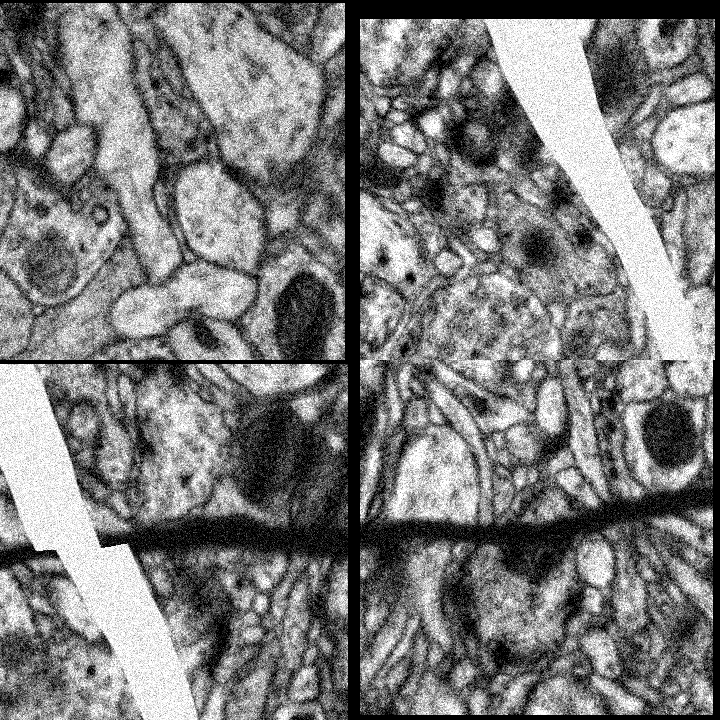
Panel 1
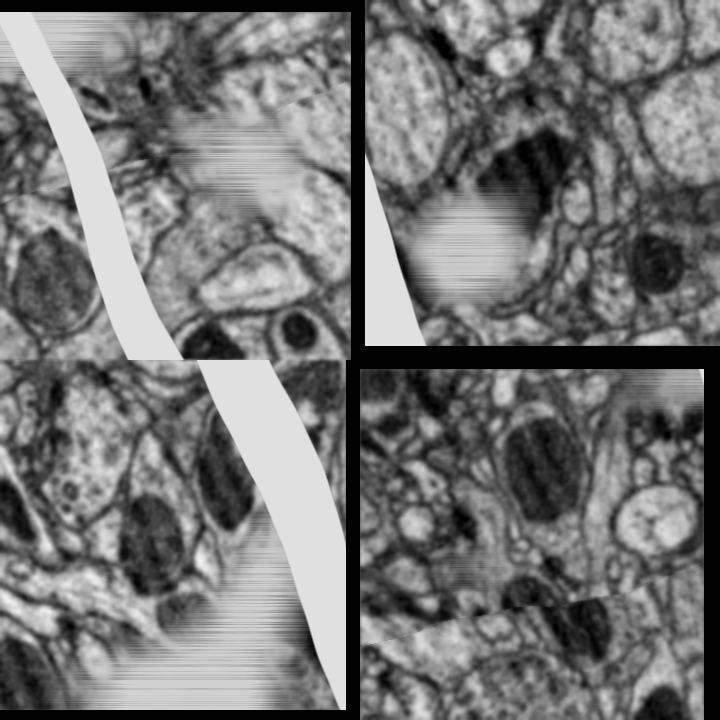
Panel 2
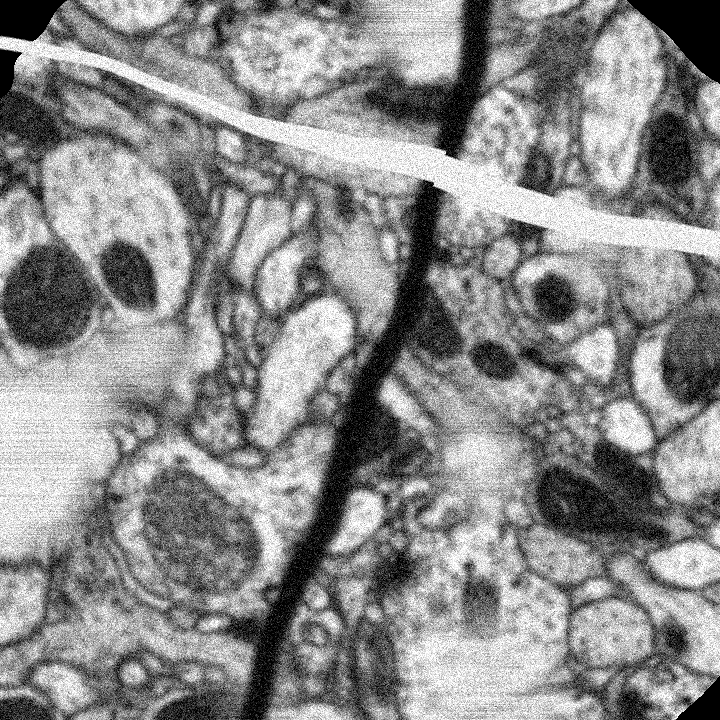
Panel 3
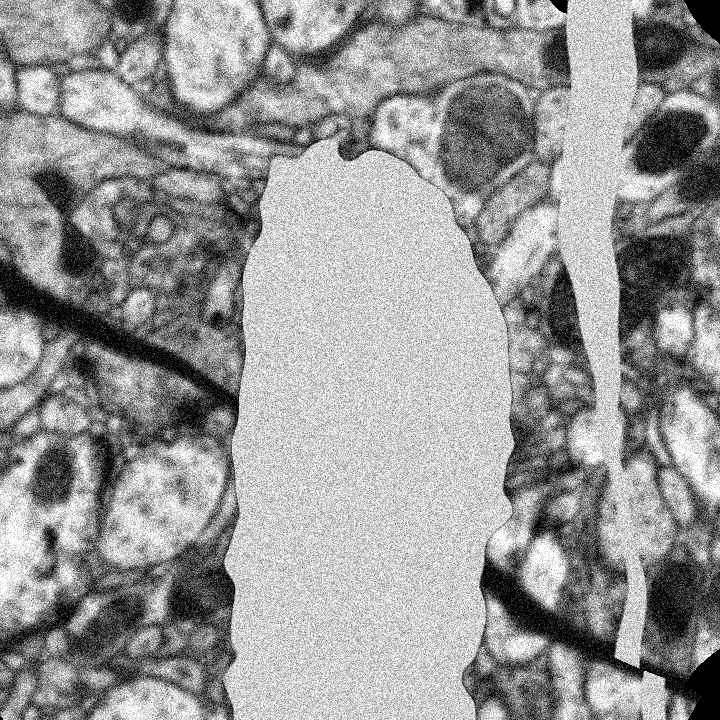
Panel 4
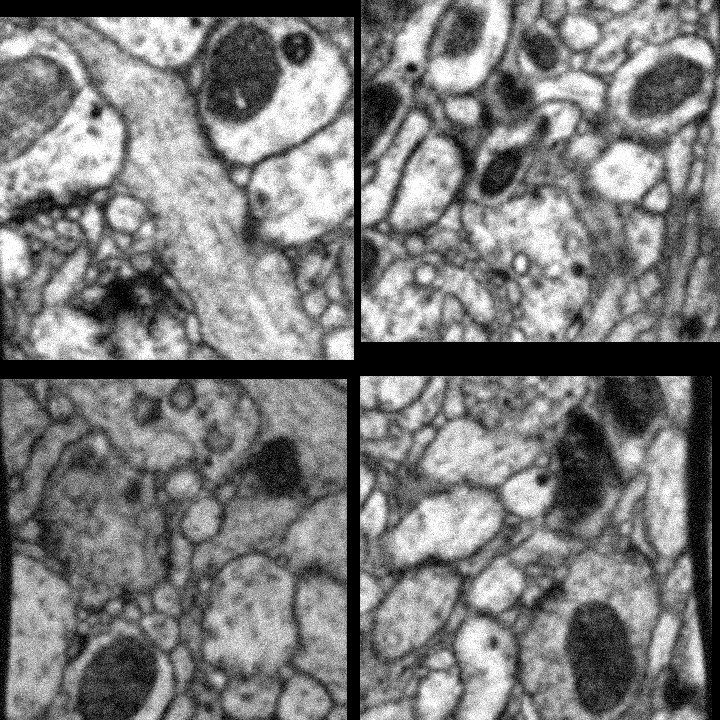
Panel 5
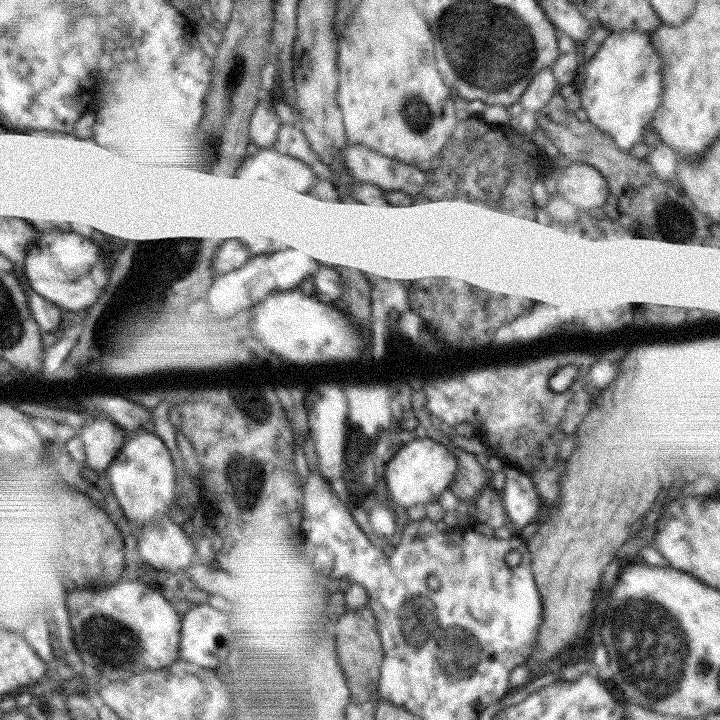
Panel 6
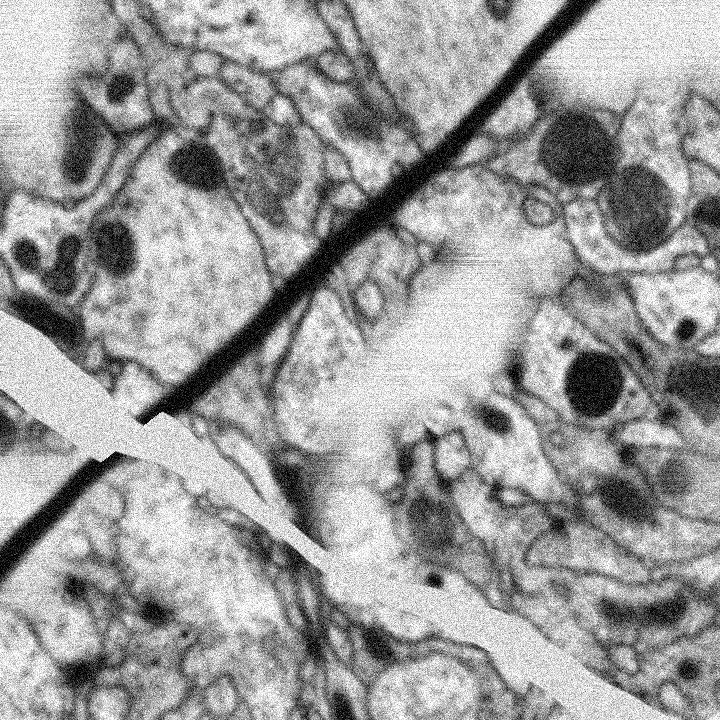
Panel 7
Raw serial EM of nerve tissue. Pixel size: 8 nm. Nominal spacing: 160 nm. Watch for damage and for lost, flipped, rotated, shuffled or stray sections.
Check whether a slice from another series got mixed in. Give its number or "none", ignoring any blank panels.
7

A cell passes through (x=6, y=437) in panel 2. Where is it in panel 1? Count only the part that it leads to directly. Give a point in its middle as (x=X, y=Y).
(x=84, y=421)

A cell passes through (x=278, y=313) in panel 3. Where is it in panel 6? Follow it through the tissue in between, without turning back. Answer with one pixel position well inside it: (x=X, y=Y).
(x=235, y=292)

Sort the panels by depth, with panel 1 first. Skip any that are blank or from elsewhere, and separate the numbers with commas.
1, 2, 4, 5, 6, 3

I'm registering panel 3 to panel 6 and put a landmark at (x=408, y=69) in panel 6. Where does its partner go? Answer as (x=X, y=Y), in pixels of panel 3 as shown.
(x=112, y=242)

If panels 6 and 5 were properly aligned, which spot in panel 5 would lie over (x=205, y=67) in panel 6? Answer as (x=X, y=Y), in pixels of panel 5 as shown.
(x=601, y=276)

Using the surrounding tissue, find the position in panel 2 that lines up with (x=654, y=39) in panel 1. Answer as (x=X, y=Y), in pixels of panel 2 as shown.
(x=584, y=438)

